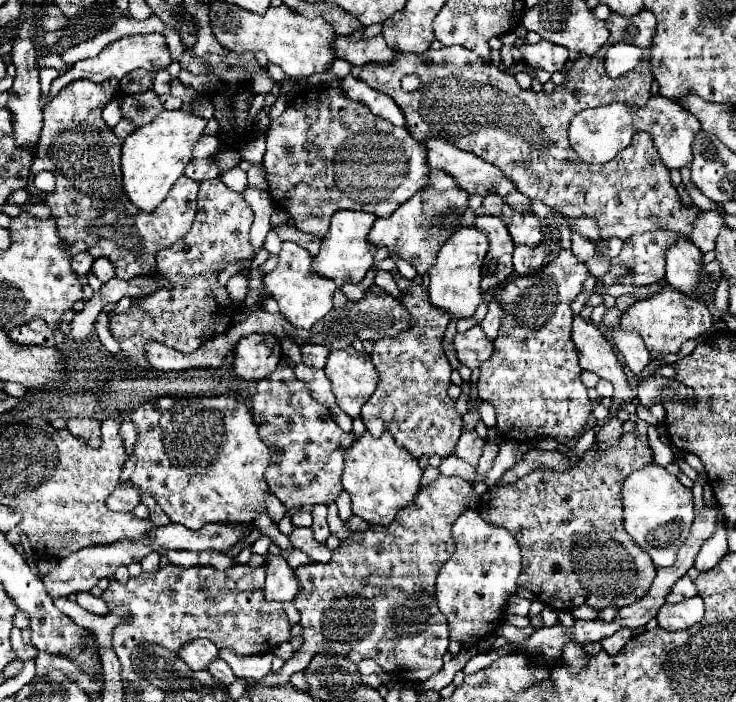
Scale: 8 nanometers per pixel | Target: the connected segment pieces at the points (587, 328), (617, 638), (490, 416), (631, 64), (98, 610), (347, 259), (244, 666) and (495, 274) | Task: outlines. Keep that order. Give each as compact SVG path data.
M574 317L572 341L578 351L580 367L596 373L598 377L610 381L614 385L612 409L620 409L624 403L636 399L634 389L628 383L624 373L624 365L618 359L612 343L600 333L600 329L592 323L586 323L582 317Z
M620 629L620 633L614 633L612 637L606 637L602 641L602 649L608 653L608 655L618 655L618 651L626 645L626 641L632 637L632 631L630 629Z
M482 401L479 407L479 412L480 412L481 420L488 428L496 426L495 409L490 403L486 401Z
M625 41L610 45L604 57L604 67L606 67L608 77L620 77L632 71L634 67L638 67L640 55L642 55L642 49Z
M78 593L76 603L78 603L80 607L84 607L86 611L94 613L94 615L108 615L108 613L110 613L108 605L106 605L100 597L94 597L92 593Z
M336 211L332 215L332 225L322 239L320 251L312 261L312 273L320 277L328 277L336 283L360 283L374 261L376 247L368 245L368 229L376 217L364 211Z
M220 649L220 659L224 659L232 671L236 673L236 677L242 679L262 679L268 673L272 673L272 659L274 653L262 653L262 655L250 655L250 657L242 657L236 655L234 649Z
M482 215L476 217L476 229L488 237L488 253L482 265L482 289L492 289L504 283L512 275L512 251L514 243L508 235L506 225L498 217Z

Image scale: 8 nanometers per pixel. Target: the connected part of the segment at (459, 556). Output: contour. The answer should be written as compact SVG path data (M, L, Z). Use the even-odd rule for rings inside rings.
M474 509L462 513L452 531L456 551L438 573L436 601L440 613L448 619L450 641L468 647L498 629L506 601L518 589L516 581L522 571L520 547L506 529L488 525Z

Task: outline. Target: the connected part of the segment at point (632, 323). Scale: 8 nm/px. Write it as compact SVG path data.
M666 285L660 293L648 297L648 299L636 301L622 315L620 327L623 330L638 333L644 339L650 355L658 357L658 355L666 355L666 353L678 353L678 349L684 341L696 339L702 333L706 333L712 327L712 315L704 303L696 301L694 297L686 297L678 289L672 289L670 285Z

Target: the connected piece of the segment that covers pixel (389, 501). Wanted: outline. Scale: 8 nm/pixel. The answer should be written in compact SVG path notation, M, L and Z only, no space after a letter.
M384 431L382 437L364 433L356 439L352 449L344 457L342 487L350 493L354 515L362 517L368 523L390 525L396 513L414 501L416 493L420 491L420 477L422 469L418 465L418 459L412 457L404 447L396 445L394 437L388 431Z

